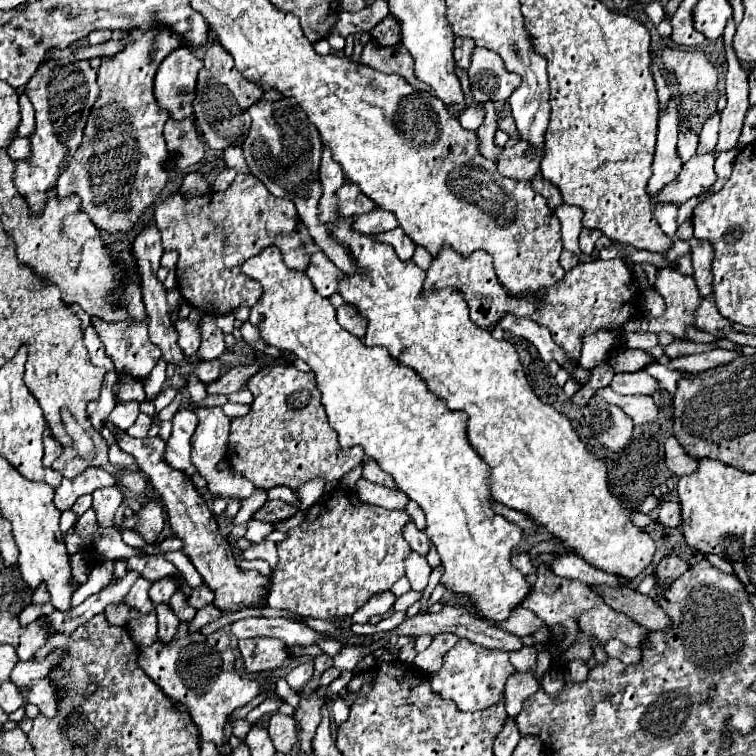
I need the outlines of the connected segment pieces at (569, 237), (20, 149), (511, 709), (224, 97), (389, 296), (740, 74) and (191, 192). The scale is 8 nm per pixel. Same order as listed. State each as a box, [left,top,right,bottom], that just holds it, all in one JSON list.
[[554,204,584,254],[8,137,30,160],[506,672,538,716],[194,42,264,150],[318,148,656,578],[716,17,748,152],[182,173,210,196]]

